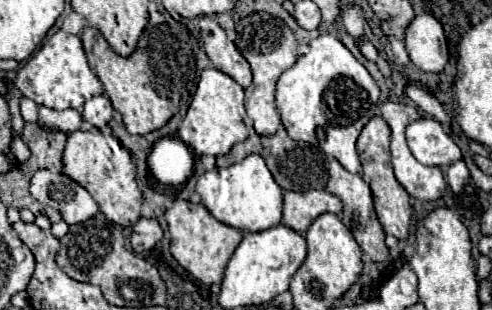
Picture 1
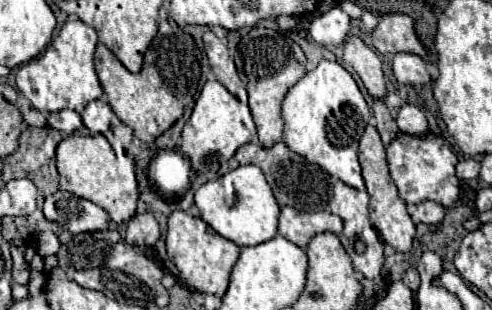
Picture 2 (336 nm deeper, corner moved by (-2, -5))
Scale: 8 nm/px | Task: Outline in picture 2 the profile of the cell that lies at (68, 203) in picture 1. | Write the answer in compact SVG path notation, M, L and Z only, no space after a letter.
M56 191L44 199L44 217L72 235L106 229L110 221L102 207L68 191Z

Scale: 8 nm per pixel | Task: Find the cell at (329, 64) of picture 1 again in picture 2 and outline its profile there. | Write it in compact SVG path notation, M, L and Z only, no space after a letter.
M320 61L314 71L308 71L284 97L284 143L298 155L318 163L328 175L342 179L354 189L366 189L360 163L358 141L370 121L368 103L358 89L354 77L336 61Z

